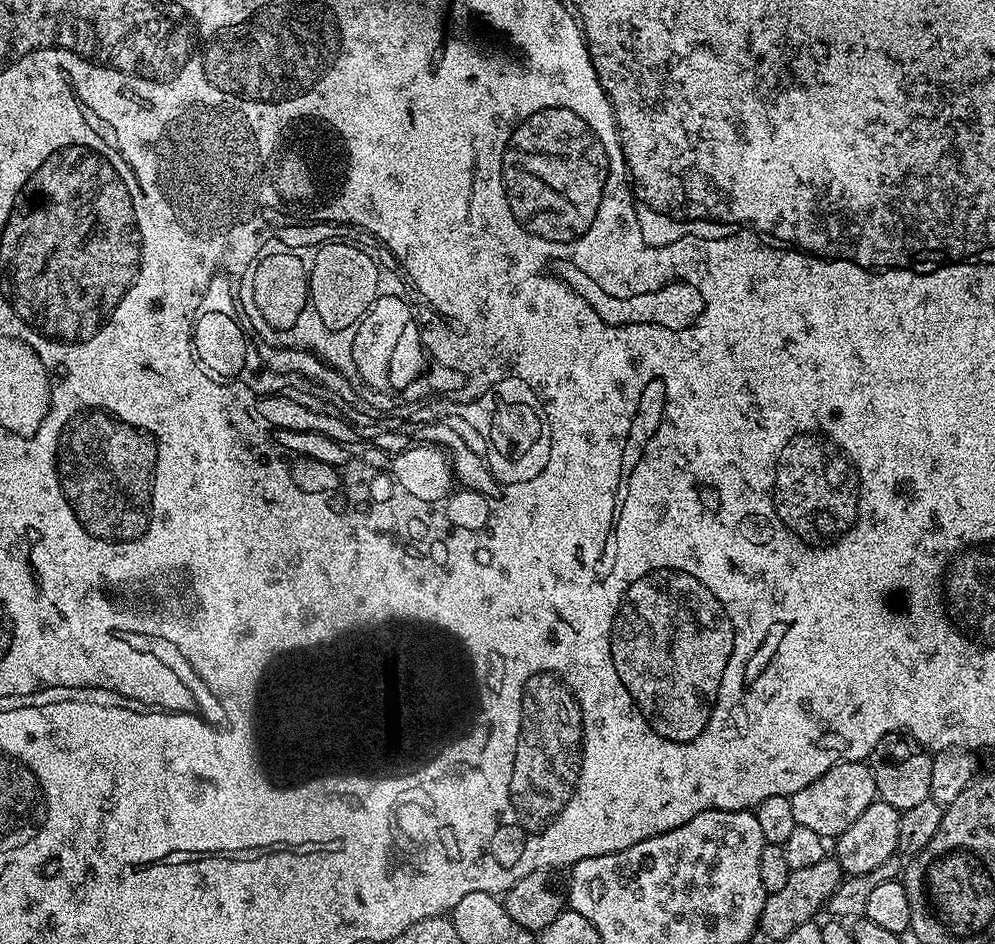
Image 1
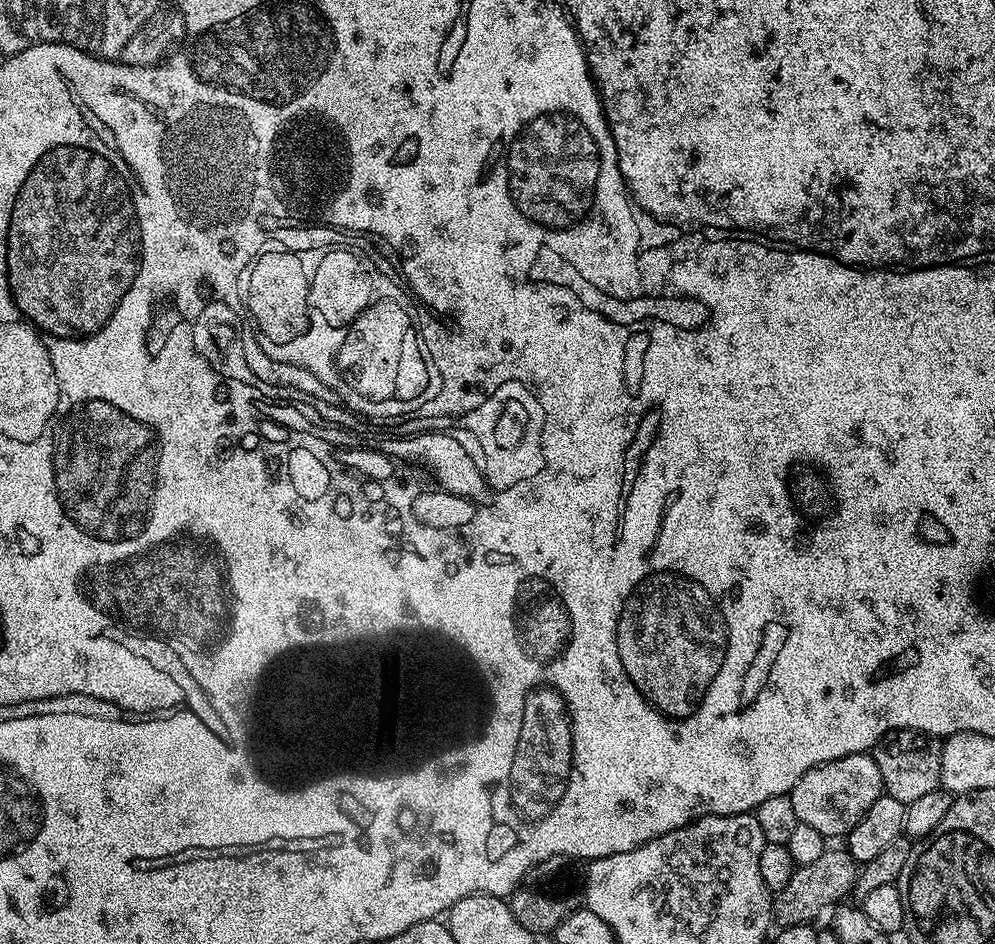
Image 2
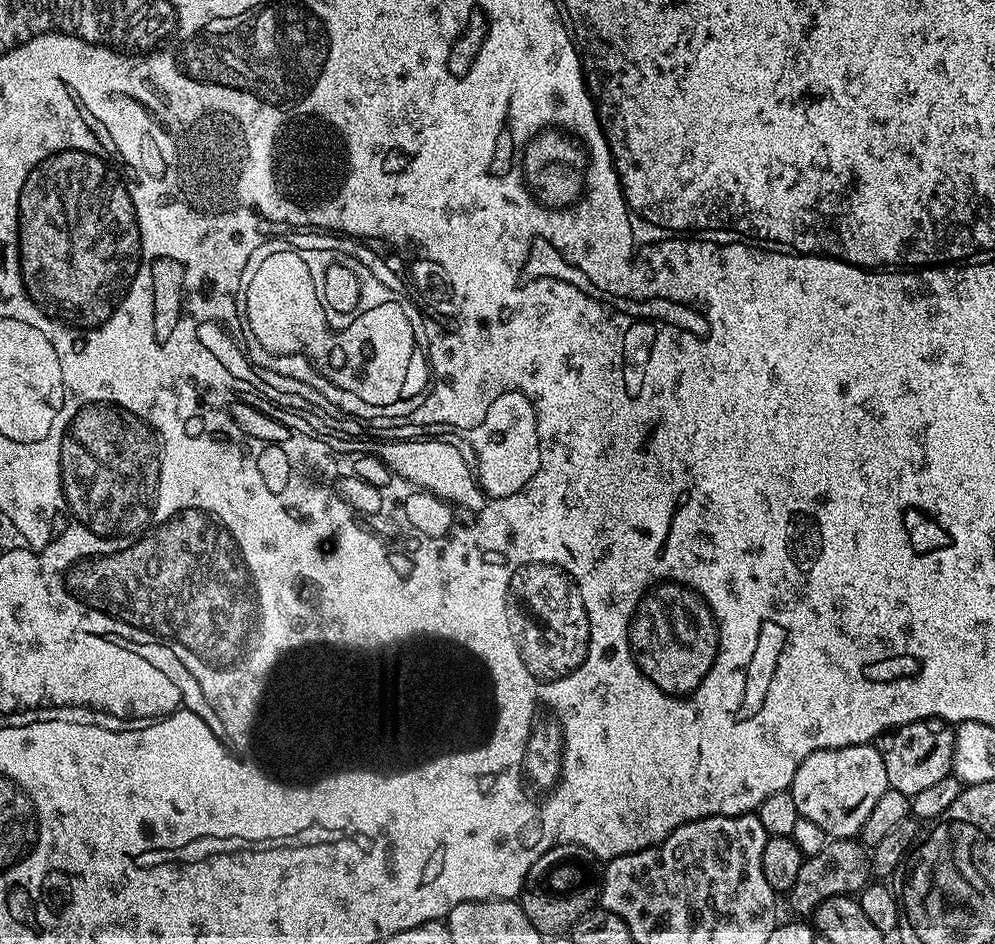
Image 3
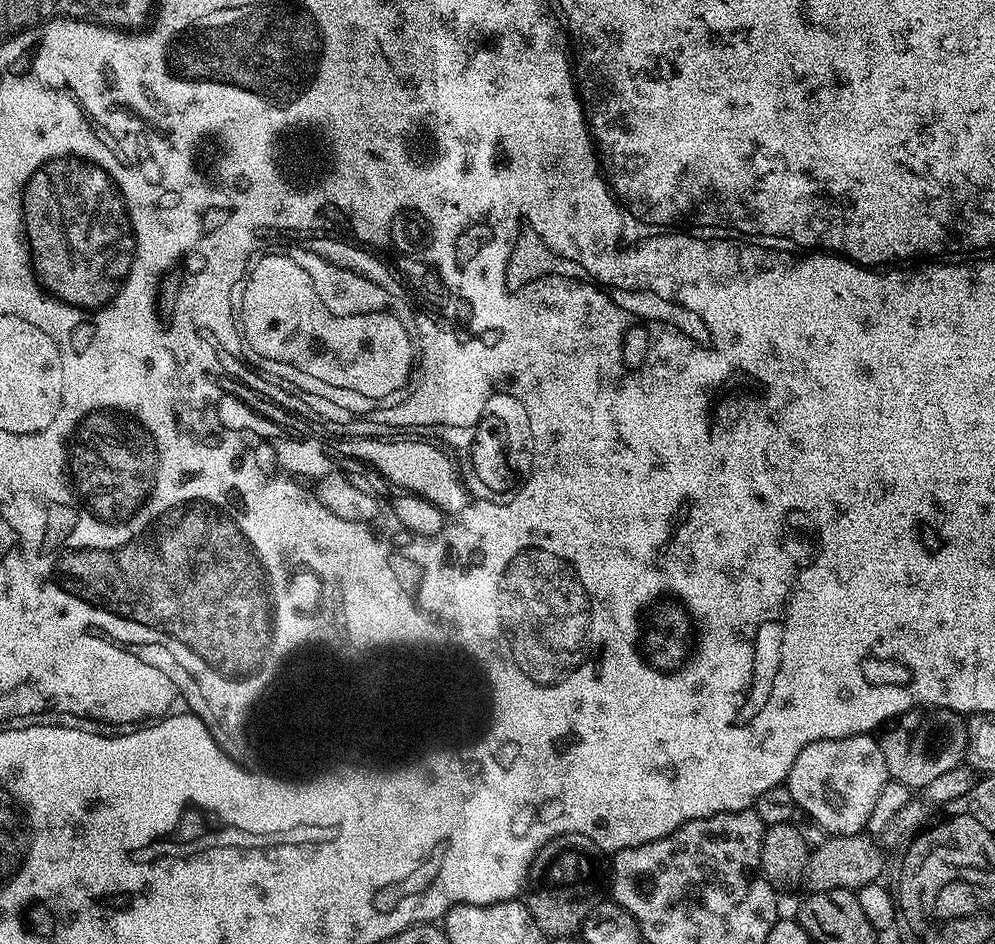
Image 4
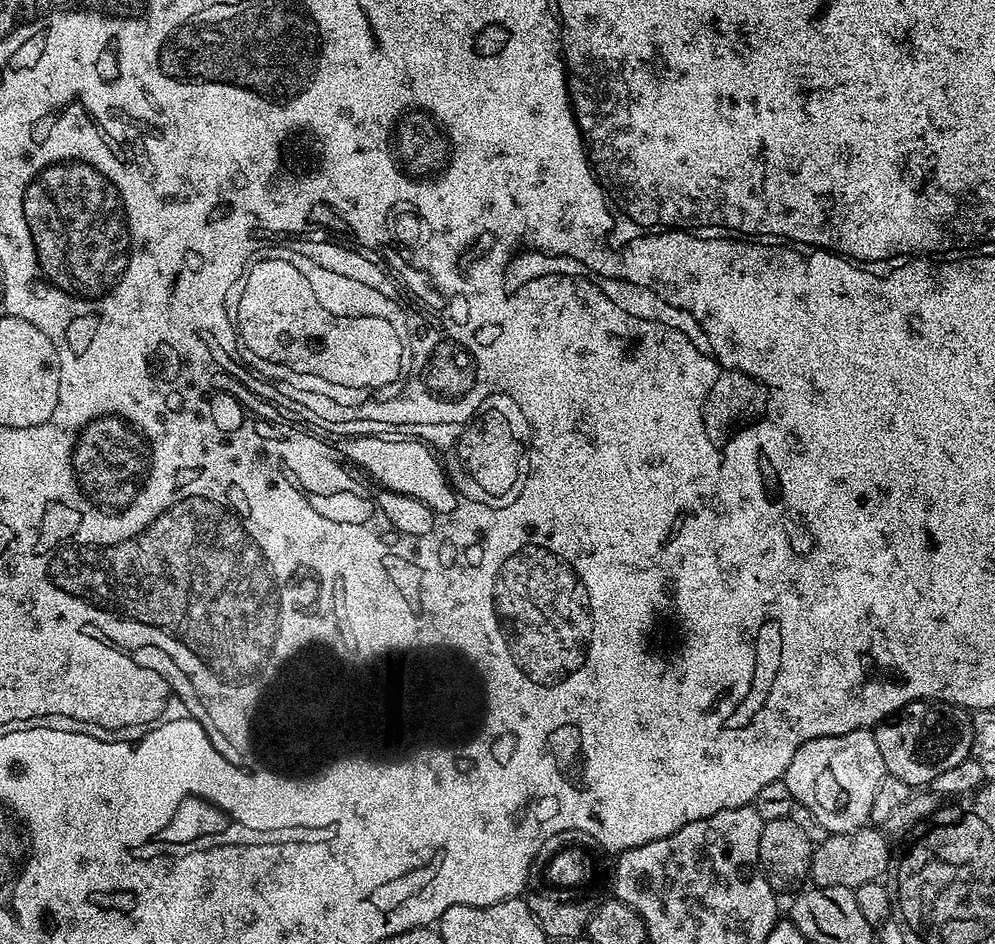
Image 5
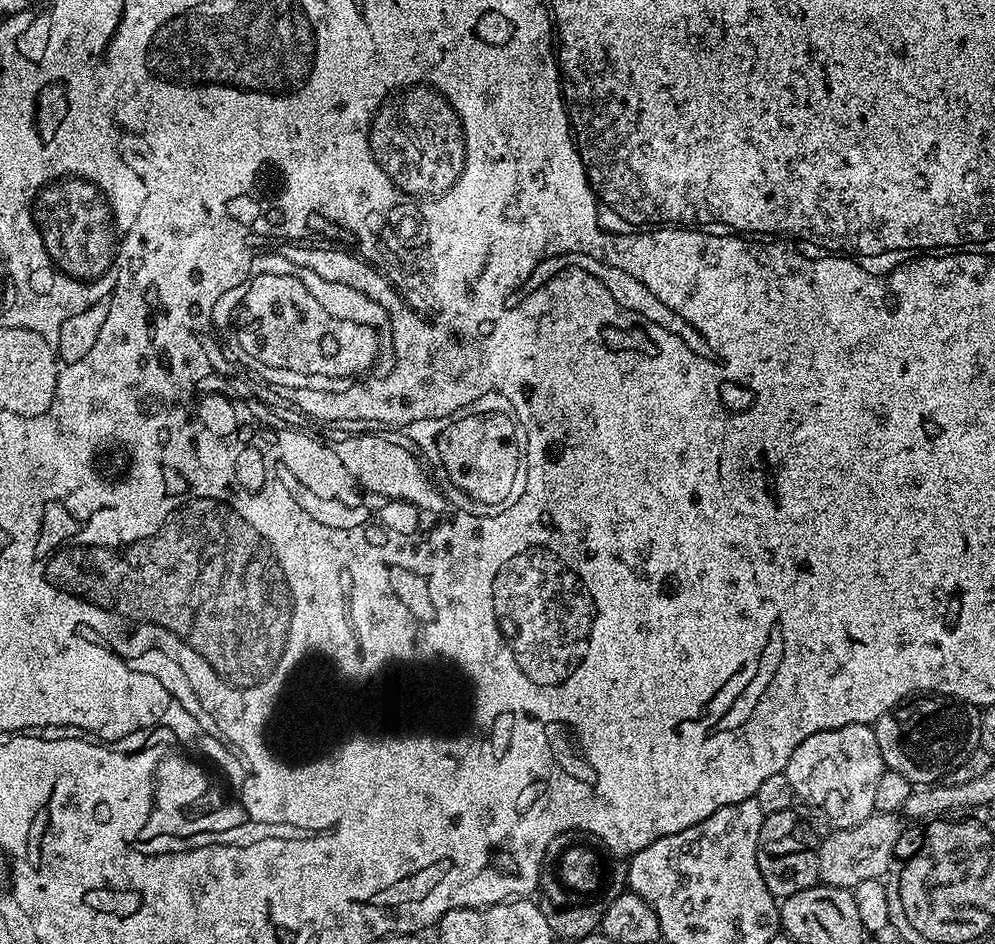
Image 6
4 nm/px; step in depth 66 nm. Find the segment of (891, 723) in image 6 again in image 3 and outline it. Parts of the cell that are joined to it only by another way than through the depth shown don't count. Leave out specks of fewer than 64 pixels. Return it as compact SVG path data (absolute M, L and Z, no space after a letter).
M915 720L901 724L891 734L879 741L882 762L886 762L886 778L889 788L912 797L934 782L942 782L952 771L954 738L956 729L946 720Z

